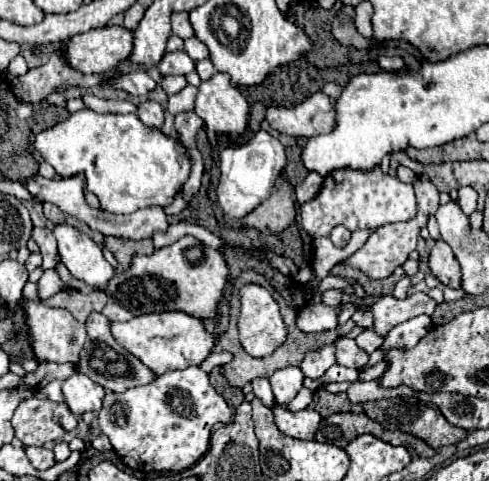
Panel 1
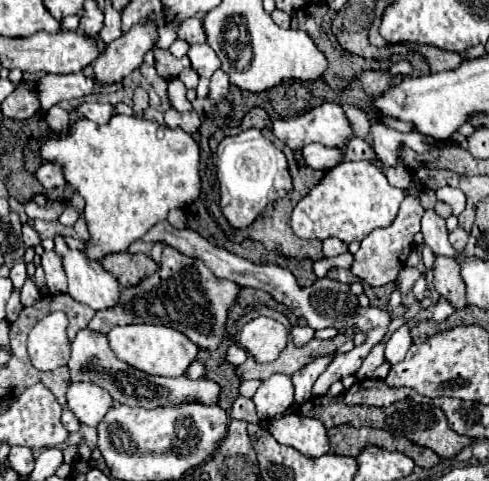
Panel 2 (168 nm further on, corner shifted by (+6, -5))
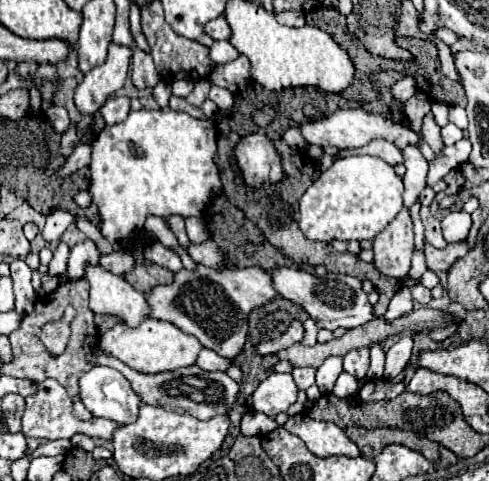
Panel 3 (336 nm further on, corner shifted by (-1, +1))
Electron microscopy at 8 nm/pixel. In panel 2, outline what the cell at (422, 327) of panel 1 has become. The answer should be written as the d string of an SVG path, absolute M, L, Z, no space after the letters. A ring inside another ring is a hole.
M401 326L387 342L387 348L385 348L385 358L387 362L393 366L397 362L401 362L407 354L407 350L411 348L411 334L409 334L409 328L407 326Z

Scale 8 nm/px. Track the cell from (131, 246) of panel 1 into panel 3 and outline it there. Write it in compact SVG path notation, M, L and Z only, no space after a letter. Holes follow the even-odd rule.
M146 262L146 264L134 264L134 270L124 274L124 278L132 284L132 288L146 294L148 290L152 290L152 286L172 282L174 274L164 266L158 266L154 262Z

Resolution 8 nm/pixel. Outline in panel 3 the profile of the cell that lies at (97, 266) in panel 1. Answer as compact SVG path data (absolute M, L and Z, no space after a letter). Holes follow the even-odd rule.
M88 264L84 270L84 280L90 284L92 312L122 316L130 326L138 326L144 318L148 318L144 294L134 290L122 276L104 270L100 264Z

